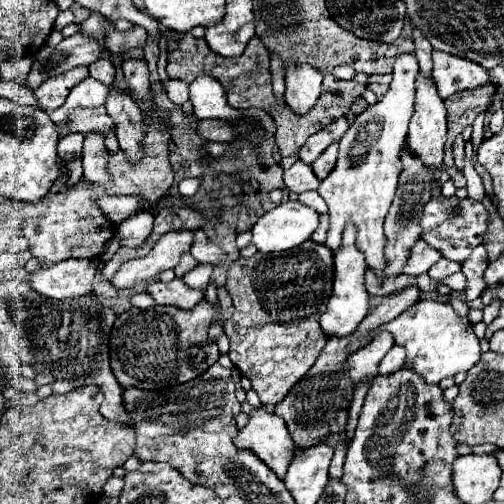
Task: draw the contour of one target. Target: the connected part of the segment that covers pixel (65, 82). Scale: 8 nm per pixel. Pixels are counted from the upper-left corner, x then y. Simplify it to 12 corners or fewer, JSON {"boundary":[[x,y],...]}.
{"boundary":[[79,66],[49,78],[35,90],[39,108],[49,114],[87,76]]}

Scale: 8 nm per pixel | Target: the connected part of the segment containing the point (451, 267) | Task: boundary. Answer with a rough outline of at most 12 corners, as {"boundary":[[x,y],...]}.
{"boundary":[[441,258],[427,272],[433,280],[441,282],[449,274],[461,270],[455,262]]}

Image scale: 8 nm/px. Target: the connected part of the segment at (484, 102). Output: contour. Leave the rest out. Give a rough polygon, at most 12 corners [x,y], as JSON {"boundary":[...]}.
{"boundary":[[491,82],[445,100],[453,142],[495,92]]}

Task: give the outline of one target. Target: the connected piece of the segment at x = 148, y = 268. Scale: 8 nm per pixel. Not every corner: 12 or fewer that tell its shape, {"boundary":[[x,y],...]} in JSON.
{"boundary":[[191,230],[165,234],[155,248],[125,262],[115,288],[157,278],[175,268],[193,244]]}

